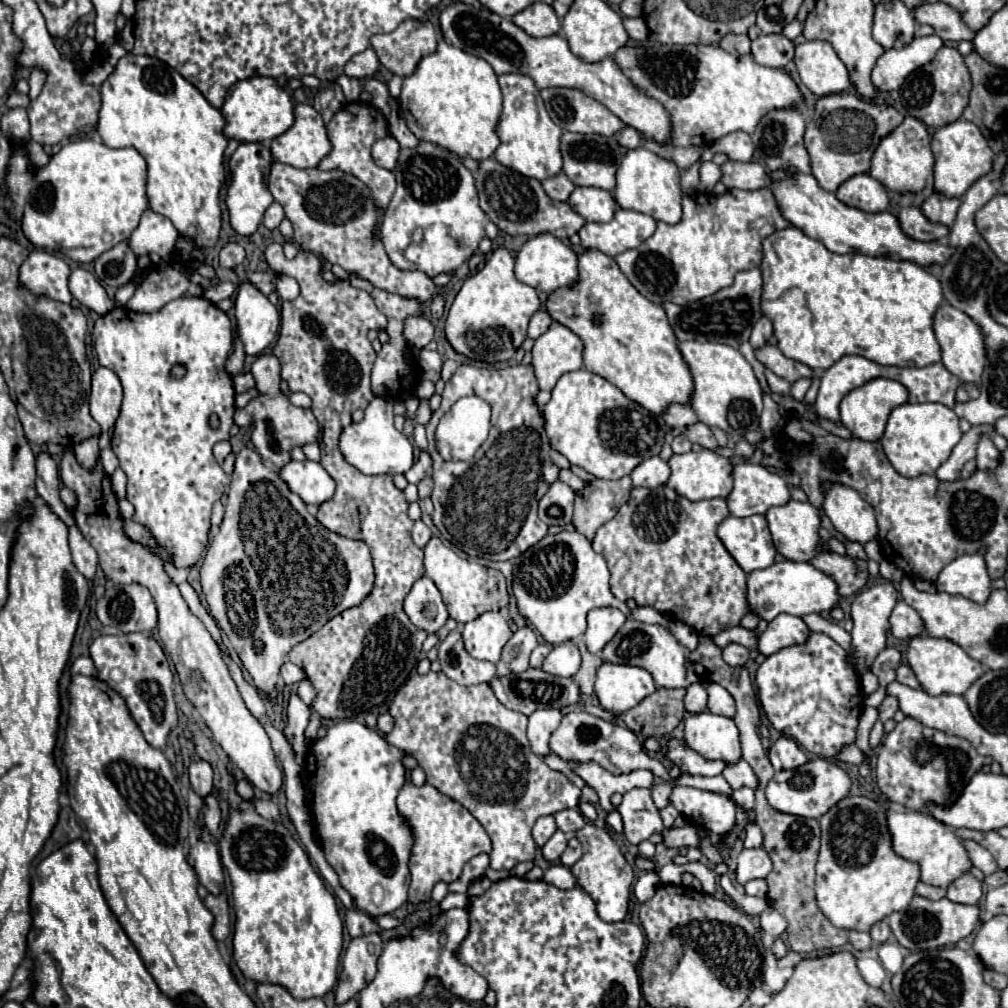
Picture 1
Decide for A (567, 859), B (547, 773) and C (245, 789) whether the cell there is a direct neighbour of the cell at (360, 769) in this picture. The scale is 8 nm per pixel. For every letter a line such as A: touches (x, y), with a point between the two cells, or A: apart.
A: apart
B: touches (395, 745)
C: apart

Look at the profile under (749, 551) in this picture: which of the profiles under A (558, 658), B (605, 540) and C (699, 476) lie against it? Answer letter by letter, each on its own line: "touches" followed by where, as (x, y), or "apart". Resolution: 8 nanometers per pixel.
A: apart
B: touches (727, 549)
C: apart

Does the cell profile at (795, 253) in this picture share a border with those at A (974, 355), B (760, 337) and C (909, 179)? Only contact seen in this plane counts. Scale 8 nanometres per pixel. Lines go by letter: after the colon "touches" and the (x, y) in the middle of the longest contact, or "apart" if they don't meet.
A: touches (934, 333)
B: touches (771, 322)
C: apart

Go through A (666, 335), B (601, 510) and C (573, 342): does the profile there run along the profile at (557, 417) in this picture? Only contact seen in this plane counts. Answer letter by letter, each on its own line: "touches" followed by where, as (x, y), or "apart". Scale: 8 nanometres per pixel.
A: touches (621, 391)
B: touches (611, 479)
C: touches (566, 373)

